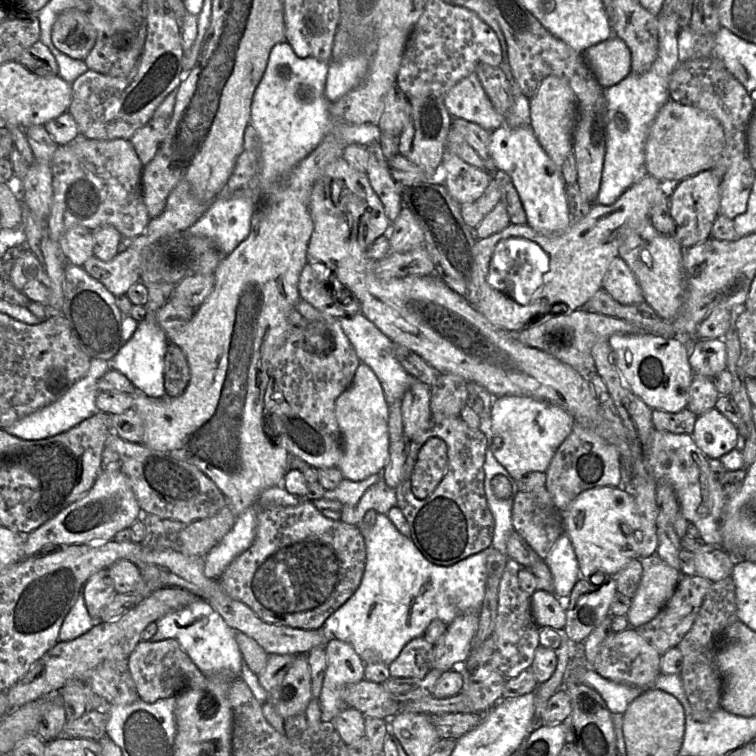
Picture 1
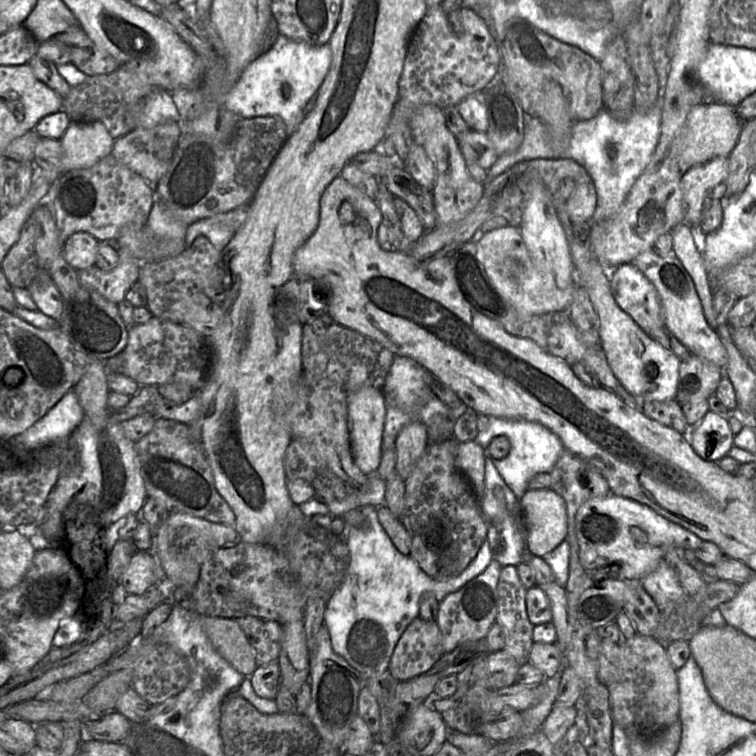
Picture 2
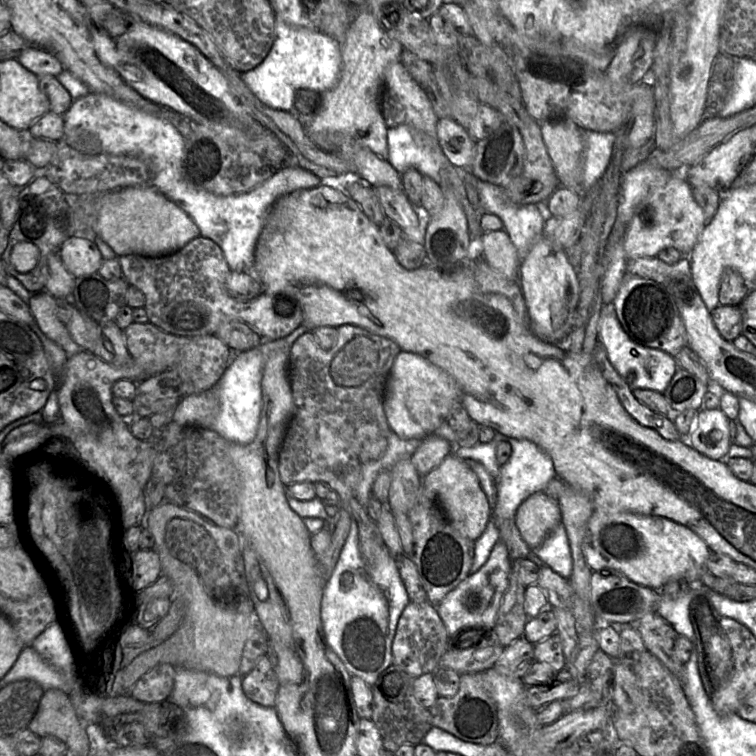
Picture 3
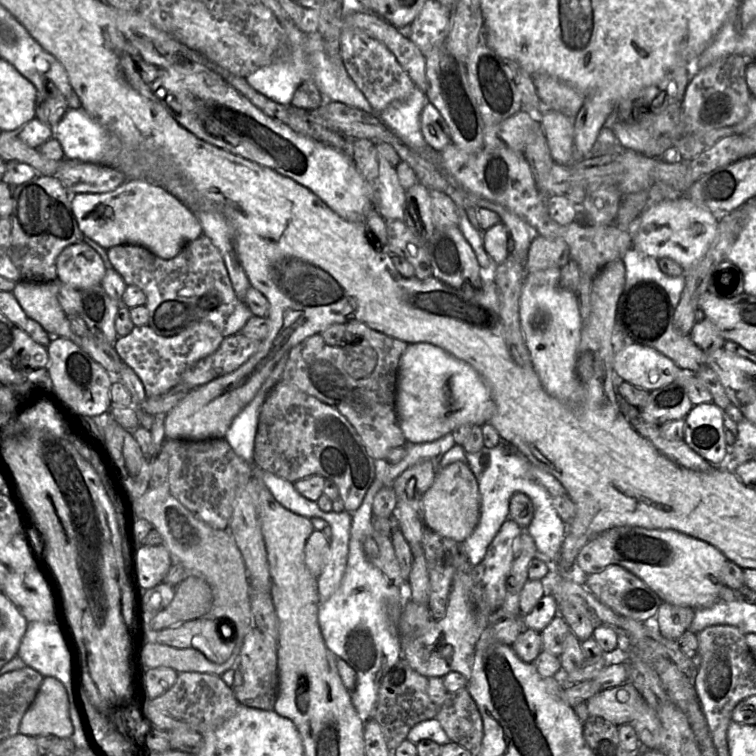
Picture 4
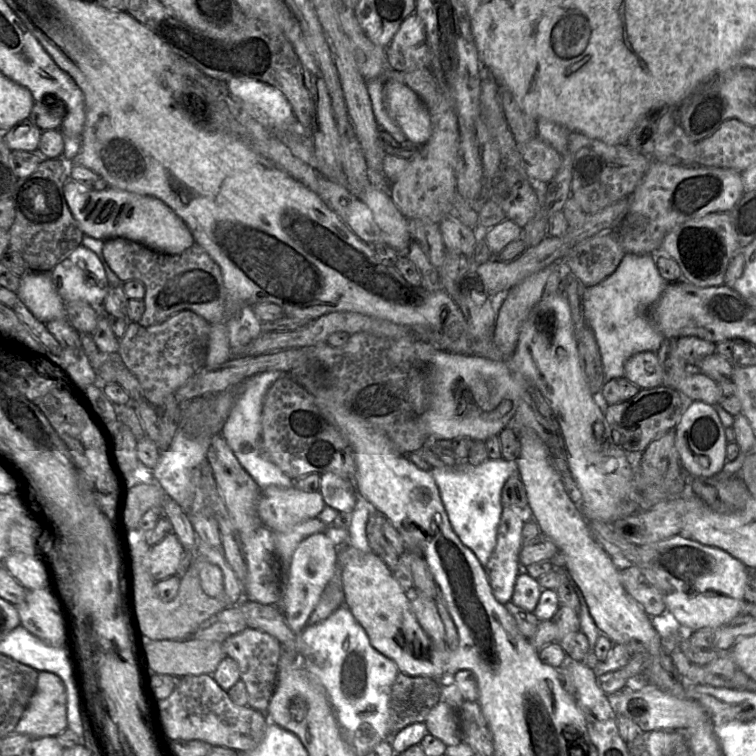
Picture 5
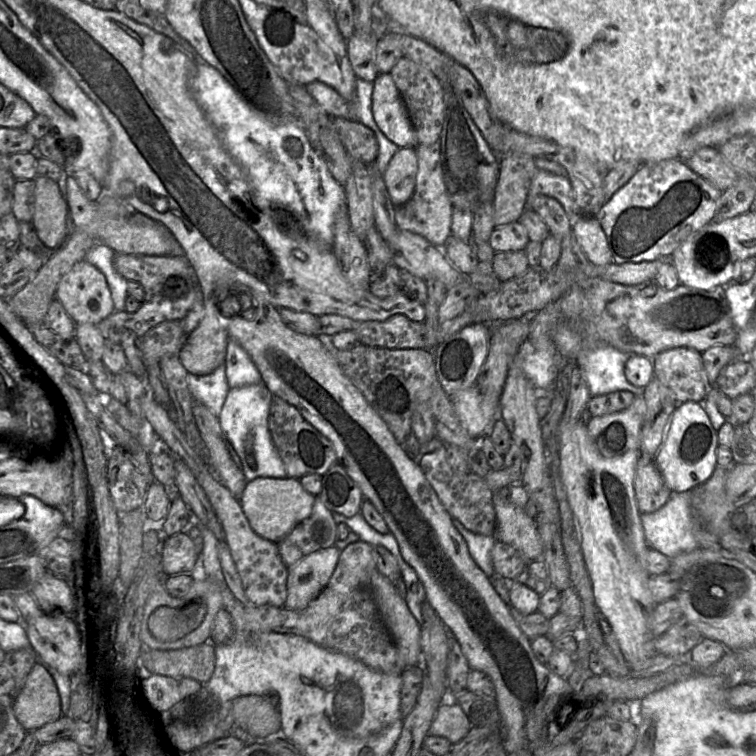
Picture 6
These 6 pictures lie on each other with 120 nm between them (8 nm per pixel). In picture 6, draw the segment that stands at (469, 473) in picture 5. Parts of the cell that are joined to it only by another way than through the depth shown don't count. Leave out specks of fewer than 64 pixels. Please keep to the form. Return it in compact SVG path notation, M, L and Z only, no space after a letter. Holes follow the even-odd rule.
M453 519L453 523L466 541L469 553L477 565L489 578L493 576L494 568L491 553L495 542L497 541L496 536L486 536L473 533L466 529L460 521L455 519Z

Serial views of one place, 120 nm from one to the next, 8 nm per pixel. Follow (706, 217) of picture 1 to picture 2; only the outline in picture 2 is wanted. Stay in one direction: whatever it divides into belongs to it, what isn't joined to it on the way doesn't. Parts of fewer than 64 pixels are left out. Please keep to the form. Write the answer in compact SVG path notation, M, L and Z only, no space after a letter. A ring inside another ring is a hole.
M715 157L683 173L680 183L685 205L683 223L700 228L707 209L726 196L728 176L727 157Z

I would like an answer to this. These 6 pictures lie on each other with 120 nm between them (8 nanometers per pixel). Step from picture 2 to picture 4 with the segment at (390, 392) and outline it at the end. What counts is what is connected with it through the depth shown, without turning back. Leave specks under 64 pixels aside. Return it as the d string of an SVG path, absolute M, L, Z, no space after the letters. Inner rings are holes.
M429 343L408 344L399 361L395 408L407 443L431 442L463 424L479 426L495 414L491 392L467 362Z

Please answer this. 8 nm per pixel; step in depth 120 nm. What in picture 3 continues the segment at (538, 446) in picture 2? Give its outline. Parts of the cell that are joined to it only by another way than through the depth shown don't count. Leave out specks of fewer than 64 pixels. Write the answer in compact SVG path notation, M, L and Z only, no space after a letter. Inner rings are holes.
M508 436L506 442L511 445L512 453L509 461L500 468L494 519L505 518L505 516L509 516L509 519L515 519L516 510L522 501L535 492L543 492L548 482L556 477L552 459L535 443Z

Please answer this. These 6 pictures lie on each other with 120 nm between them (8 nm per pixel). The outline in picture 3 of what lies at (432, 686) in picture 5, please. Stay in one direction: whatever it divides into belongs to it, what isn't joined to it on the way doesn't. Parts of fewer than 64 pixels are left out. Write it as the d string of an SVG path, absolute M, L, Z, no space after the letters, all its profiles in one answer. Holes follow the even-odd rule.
M391 664L379 674L370 687L373 695L371 719L381 734L384 749L392 753L404 743L416 745L432 727L429 709L422 706L413 695L414 679L401 667Z

